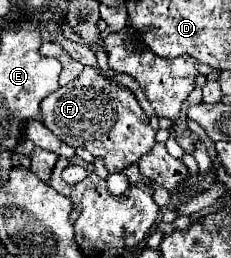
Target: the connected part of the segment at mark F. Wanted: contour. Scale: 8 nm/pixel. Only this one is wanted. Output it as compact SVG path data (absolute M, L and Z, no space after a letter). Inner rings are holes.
M85 67L75 81L59 87L41 101L41 113L47 129L51 129L69 147L87 149L93 157L105 163L109 173L123 171L137 163L139 157L149 153L155 145L155 131L135 95L127 87L103 77L95 67Z

